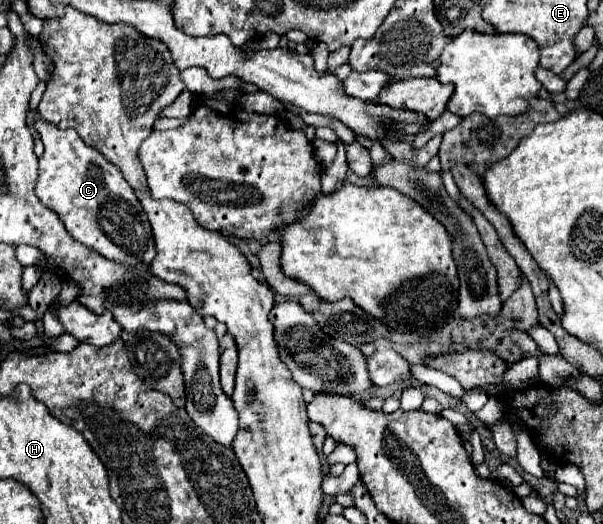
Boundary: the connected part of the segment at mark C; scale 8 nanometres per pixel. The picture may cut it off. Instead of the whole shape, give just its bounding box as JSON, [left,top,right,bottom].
[34,117,156,263]

